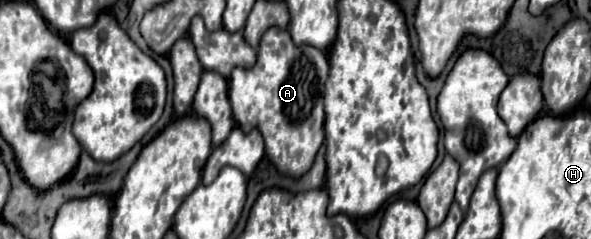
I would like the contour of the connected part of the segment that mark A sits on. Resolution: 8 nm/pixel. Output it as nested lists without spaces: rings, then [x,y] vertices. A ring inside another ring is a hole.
[[[269,28],[259,44],[257,62],[251,68],[235,68],[229,78],[229,100],[233,118],[243,132],[259,128],[265,140],[265,154],[279,172],[289,176],[305,174],[323,144],[323,88],[329,64],[319,48],[297,46],[283,28]]]

